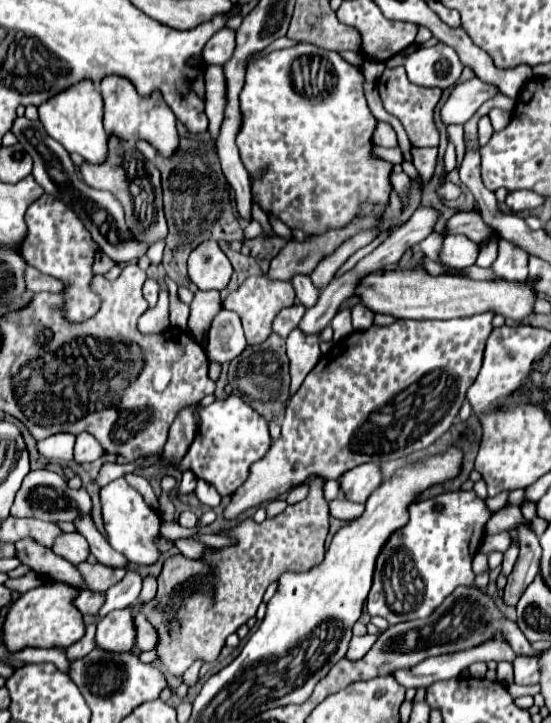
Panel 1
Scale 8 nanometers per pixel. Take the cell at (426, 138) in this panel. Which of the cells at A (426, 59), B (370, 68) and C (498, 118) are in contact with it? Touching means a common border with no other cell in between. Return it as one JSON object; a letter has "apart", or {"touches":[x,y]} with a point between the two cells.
{"A":{"touches":[419,85]},"B":{"touches":[379,75]},"C":"apart"}

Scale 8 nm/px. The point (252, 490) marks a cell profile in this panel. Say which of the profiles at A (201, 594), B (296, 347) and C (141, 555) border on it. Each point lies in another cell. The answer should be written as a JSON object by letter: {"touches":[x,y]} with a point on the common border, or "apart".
{"A":{"touches":[316,476]},"B":{"touches":[305,377]},"C":"apart"}

